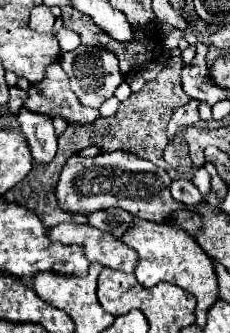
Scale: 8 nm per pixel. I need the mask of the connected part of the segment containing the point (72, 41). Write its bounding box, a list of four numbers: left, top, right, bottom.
[55,26,81,52]

